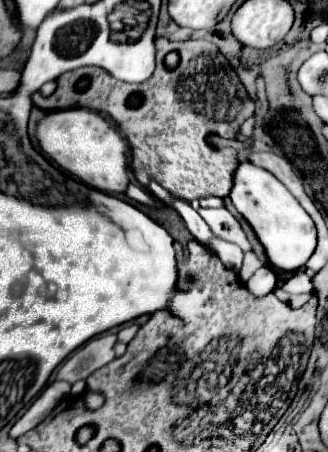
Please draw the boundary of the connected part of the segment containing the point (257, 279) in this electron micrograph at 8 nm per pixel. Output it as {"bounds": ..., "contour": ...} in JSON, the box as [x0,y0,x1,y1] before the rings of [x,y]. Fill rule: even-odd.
{"bounds":[246,269,276,297],"contour":[[[258,269],[246,283],[248,291],[254,295],[254,297],[264,297],[268,293],[272,293],[276,289],[276,275],[274,271],[268,271],[268,269]]]}

